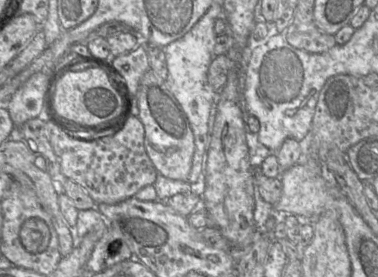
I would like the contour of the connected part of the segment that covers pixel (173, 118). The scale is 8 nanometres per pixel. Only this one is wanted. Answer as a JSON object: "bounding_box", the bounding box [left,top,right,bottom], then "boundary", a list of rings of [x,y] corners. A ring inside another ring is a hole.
{"bounding_box":[136,69,195,182],"boundary":[[[149,69],[141,78],[136,100],[138,118],[143,124],[146,153],[156,171],[171,180],[188,182],[195,150],[194,135],[187,115],[162,80]]]}

